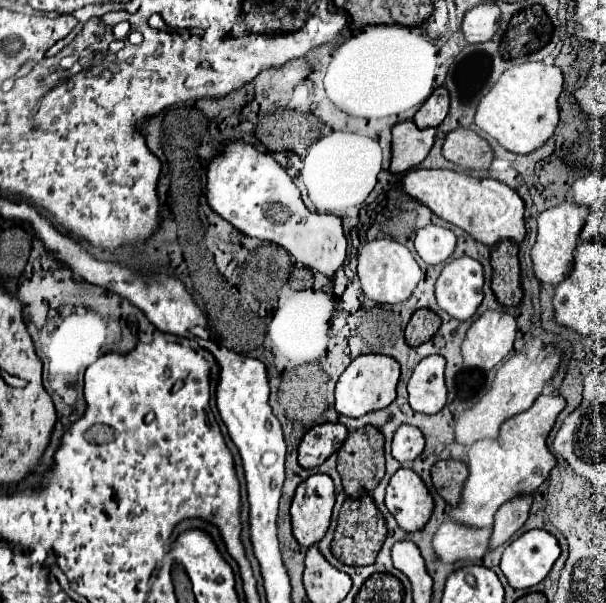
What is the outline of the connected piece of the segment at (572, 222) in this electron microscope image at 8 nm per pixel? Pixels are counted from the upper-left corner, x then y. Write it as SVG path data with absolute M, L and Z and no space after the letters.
M565 201L561 205L543 211L537 217L537 239L531 249L531 261L533 261L533 275L541 281L541 285L557 287L573 269L573 251L577 247L577 237L587 221L587 215L589 207Z

